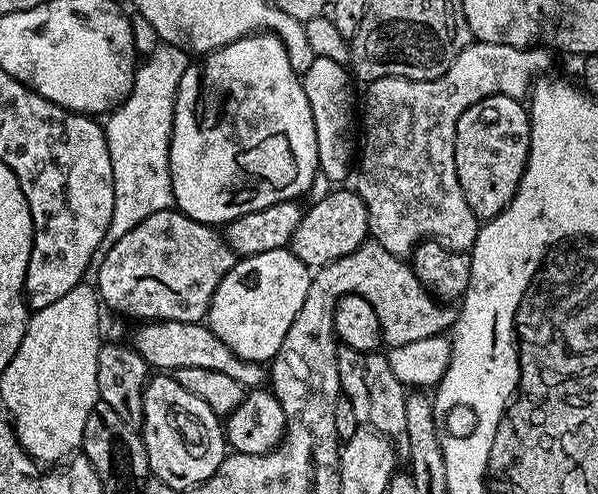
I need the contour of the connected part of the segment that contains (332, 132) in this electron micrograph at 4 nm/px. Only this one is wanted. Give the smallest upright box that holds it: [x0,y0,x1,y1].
[301,56,356,184]

